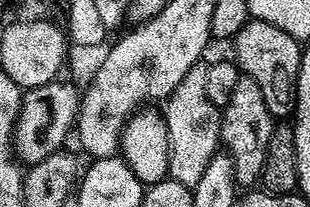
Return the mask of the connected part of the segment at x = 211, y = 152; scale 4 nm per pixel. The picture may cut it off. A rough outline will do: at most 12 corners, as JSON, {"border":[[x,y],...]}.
{"border":[[194,65],[162,106],[170,180],[194,187],[223,115]]}

